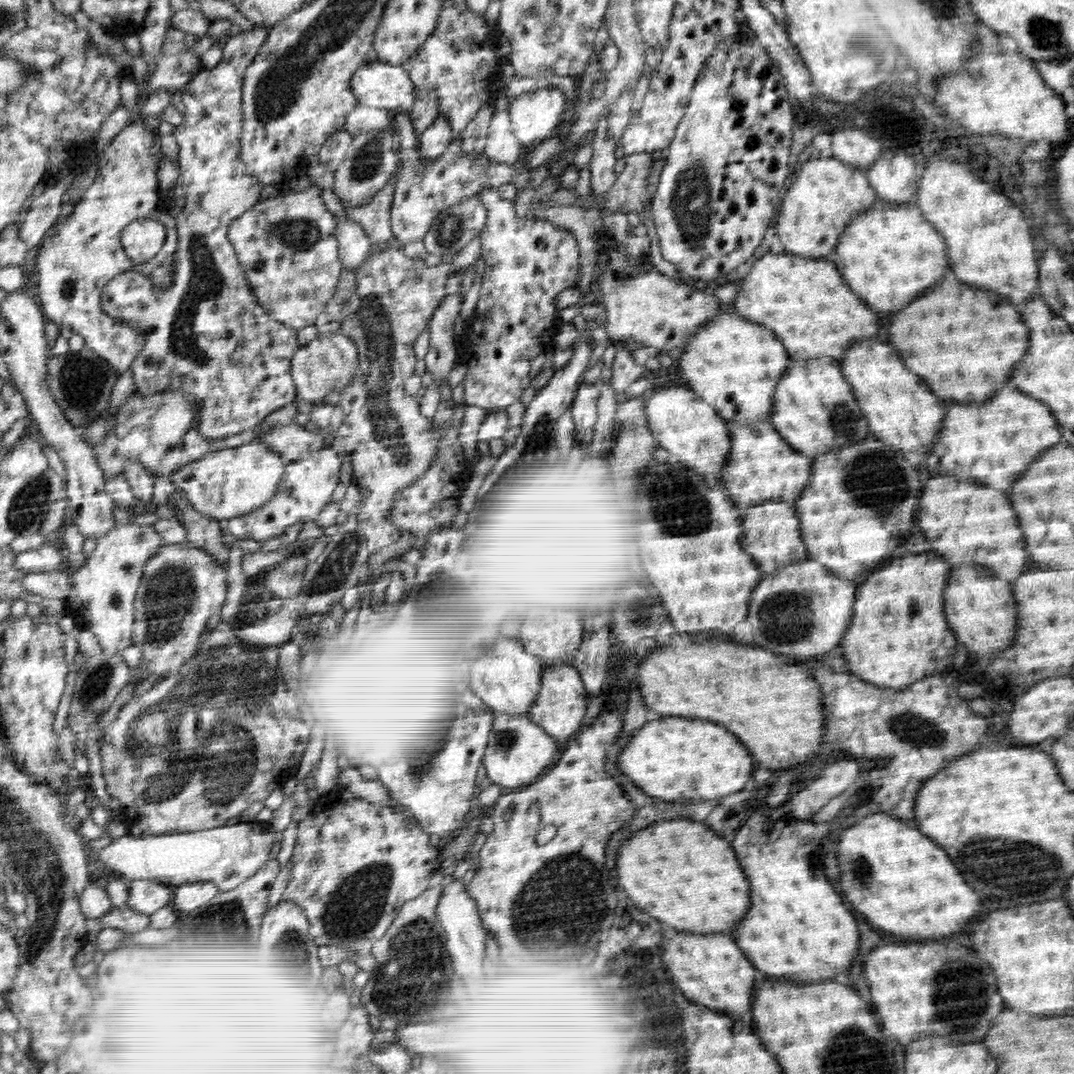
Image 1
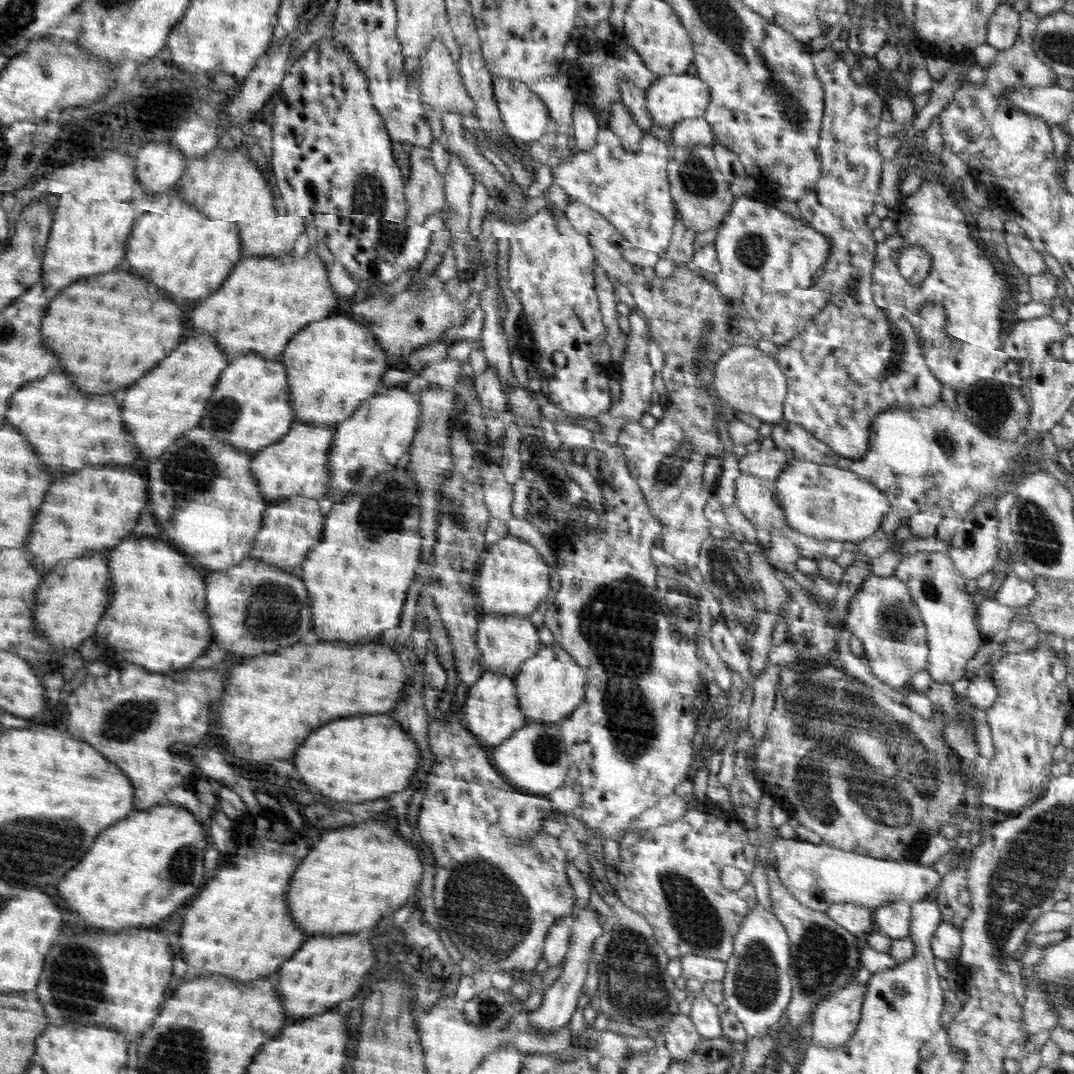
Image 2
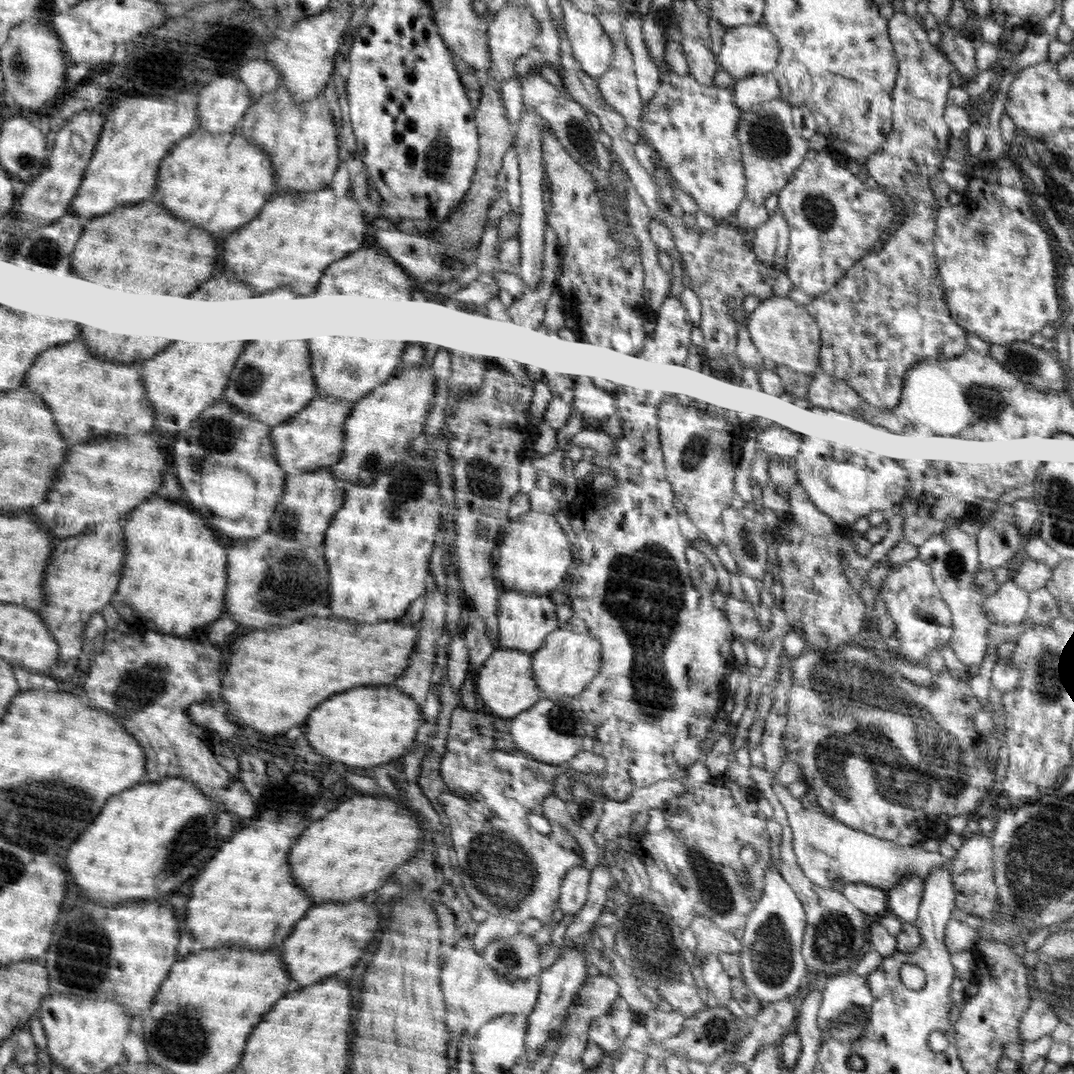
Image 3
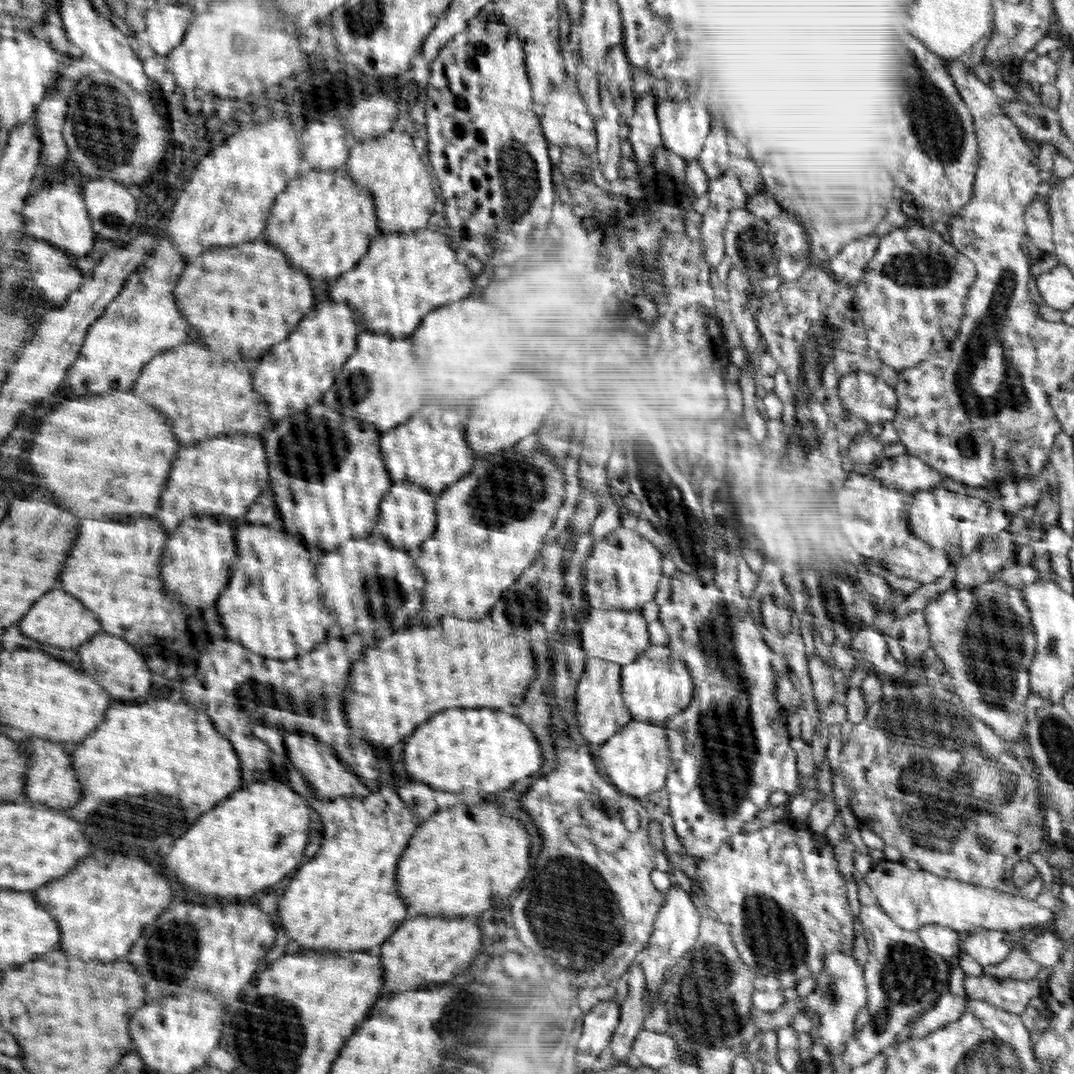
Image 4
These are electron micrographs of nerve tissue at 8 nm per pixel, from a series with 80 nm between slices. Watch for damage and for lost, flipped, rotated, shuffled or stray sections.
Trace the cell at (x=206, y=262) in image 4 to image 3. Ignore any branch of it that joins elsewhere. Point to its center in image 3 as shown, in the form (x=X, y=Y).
(x=141, y=263)

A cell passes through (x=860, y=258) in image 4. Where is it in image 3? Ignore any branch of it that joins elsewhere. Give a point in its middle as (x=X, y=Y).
(x=771, y=244)

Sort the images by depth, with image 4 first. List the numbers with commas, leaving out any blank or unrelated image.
4, 1, 2, 3

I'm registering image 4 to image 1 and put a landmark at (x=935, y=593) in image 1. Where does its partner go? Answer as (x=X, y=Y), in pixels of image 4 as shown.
(x=231, y=560)

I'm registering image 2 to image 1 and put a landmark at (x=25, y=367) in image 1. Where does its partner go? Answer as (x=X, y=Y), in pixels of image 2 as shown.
(x=1053, y=400)

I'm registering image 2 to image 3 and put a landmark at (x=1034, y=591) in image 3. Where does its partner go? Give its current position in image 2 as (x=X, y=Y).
(x=1007, y=609)

